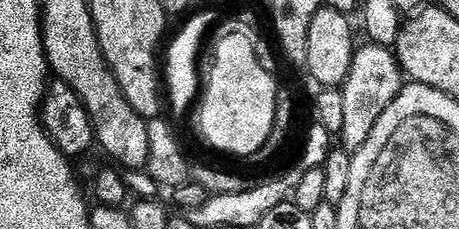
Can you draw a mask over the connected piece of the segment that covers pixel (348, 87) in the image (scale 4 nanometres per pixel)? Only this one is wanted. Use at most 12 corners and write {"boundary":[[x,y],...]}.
{"boundary":[[360,45],[342,84],[339,136],[366,141],[401,88],[386,45]]}

